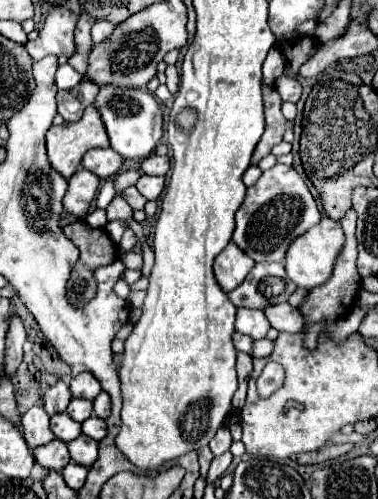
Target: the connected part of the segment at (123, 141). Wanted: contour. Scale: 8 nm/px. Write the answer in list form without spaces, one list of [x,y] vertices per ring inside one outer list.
[[[102,85],[94,99],[94,107],[98,107],[98,113],[104,121],[110,147],[124,159],[146,159],[156,149],[162,137],[162,109],[154,95],[132,87],[122,89],[114,85]]]

